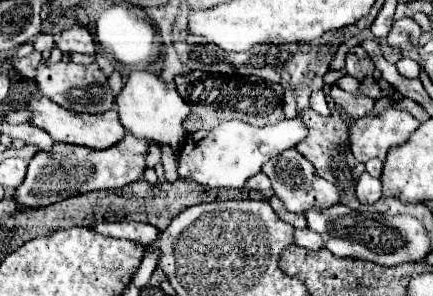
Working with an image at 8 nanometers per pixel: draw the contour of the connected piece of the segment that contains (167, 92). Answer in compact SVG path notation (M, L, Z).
M134 71L124 89L120 91L120 95L116 97L116 105L118 105L118 115L120 115L120 123L126 127L126 131L130 131L132 135L146 139L148 143L160 143L160 145L168 145L174 151L180 151L186 139L184 133L184 119L190 113L190 105L178 95L176 87L170 83L164 83L158 75L148 73L148 71Z

